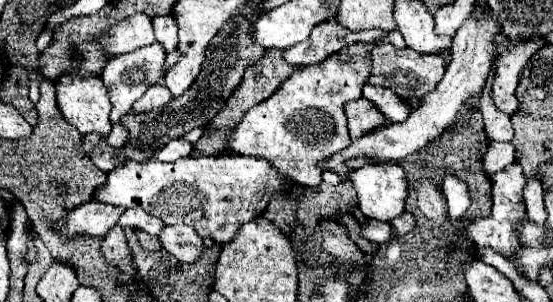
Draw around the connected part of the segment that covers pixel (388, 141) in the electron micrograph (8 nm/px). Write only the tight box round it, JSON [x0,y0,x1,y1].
[321,16,499,176]

